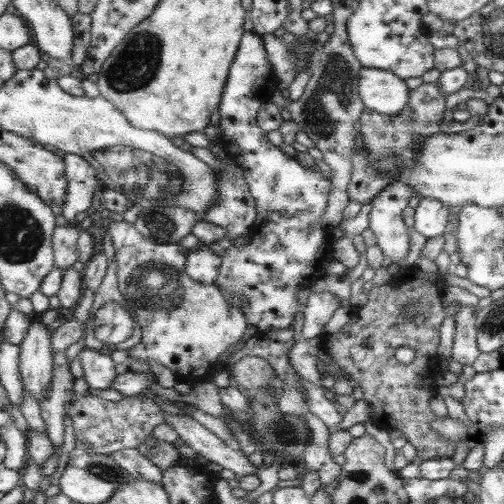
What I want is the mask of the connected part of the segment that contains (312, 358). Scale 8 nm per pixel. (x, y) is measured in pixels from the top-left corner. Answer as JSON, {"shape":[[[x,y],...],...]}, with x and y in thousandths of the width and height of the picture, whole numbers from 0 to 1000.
{"shape":[[[633,665],[615,675],[585,679],[573,704],[579,728],[597,752],[631,768],[639,768],[641,758],[641,740],[629,728],[631,683],[643,669],[645,665]]]}

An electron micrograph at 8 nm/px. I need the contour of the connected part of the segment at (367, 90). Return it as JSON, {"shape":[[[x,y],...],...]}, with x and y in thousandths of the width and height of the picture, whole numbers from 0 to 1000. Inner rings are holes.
{"shape":[[[744,135],[714,139],[710,185],[724,214],[754,228],[790,228],[810,206],[813,181],[802,157]]]}

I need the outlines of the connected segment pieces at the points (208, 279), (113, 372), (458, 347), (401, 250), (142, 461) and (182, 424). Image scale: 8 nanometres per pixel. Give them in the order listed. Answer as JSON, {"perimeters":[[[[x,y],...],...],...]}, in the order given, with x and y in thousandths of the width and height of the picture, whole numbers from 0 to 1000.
{"perimeters":[[[[393,488],[373,502],[373,548],[401,563],[425,563],[438,528],[440,512],[413,488]]],[[[171,692],[157,710],[167,730],[169,752],[181,772],[218,774],[236,750],[230,714],[198,694]]],[[[911,603],[905,639],[905,665],[895,710],[917,724],[937,726],[954,702],[946,683],[944,623],[940,609]]],[[[786,359],[766,365],[734,401],[734,456],[744,464],[746,486],[780,522],[798,520],[813,504],[815,452],[806,448],[798,429],[812,393],[823,387],[813,367]]],[[[254,889],[240,897],[230,897],[222,905],[238,925],[254,931],[268,948],[325,960],[325,933],[306,913],[286,905],[274,889]]],[[[335,821],[329,839],[337,841],[357,861],[369,883],[385,891],[413,915],[433,921],[446,942],[508,944],[508,925],[478,893],[464,893],[448,883],[444,873],[409,851],[389,831],[363,821]]]]}

